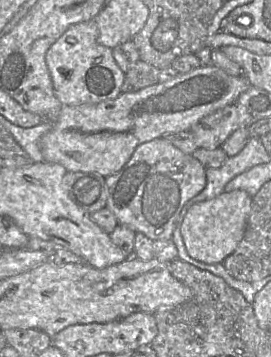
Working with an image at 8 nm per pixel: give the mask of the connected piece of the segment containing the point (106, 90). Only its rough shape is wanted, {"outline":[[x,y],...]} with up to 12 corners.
{"outline":[[94,19],[46,52],[63,106],[120,93],[125,73],[99,43]]}

